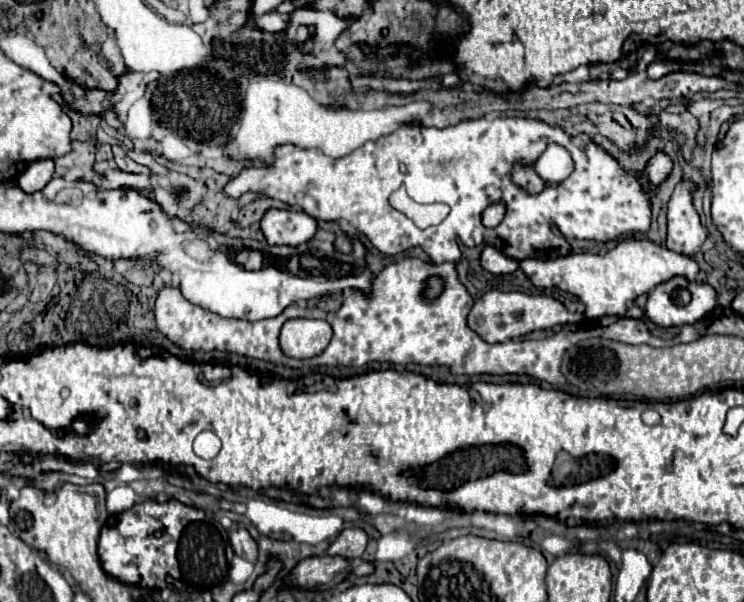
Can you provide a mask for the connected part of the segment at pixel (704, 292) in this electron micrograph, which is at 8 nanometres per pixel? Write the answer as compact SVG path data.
M673 277L665 283L659 283L647 299L645 305L645 315L663 327L681 327L681 325L691 325L695 321L699 321L701 317L705 317L707 313L711 313L717 305L717 295L715 289L709 283L695 283L695 281L687 281L683 277Z

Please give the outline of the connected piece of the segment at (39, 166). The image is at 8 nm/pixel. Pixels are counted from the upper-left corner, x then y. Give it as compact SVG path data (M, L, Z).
M41 159L39 163L31 163L31 167L19 177L19 187L27 193L39 191L39 187L45 187L45 183L53 177L53 161Z

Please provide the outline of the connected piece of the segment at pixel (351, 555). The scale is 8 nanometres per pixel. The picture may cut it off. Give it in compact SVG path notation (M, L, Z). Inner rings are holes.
M347 527L329 545L327 553L329 555L341 555L341 557L347 557L347 559L355 559L355 557L363 555L367 541L369 541L369 537L367 537L365 529L361 529L361 527Z

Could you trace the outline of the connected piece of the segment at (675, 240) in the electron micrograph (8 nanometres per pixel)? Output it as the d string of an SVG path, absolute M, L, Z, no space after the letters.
M681 179L667 204L666 245L681 255L695 255L701 247L701 223L693 207L695 185Z

